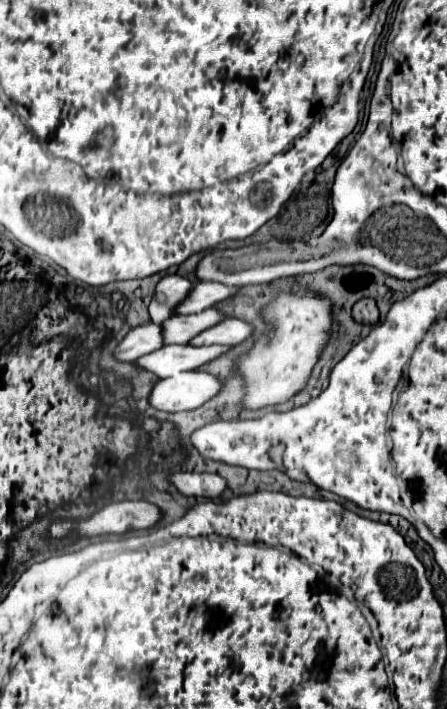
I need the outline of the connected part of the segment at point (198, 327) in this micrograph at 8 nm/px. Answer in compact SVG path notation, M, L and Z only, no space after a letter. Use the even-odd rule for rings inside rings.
M205 309L201 313L195 315L179 315L179 317L171 317L167 319L167 323L161 325L161 335L163 335L163 345L171 345L171 343L189 343L191 337L195 337L197 333L217 325L219 321L223 321L225 315L217 309Z

